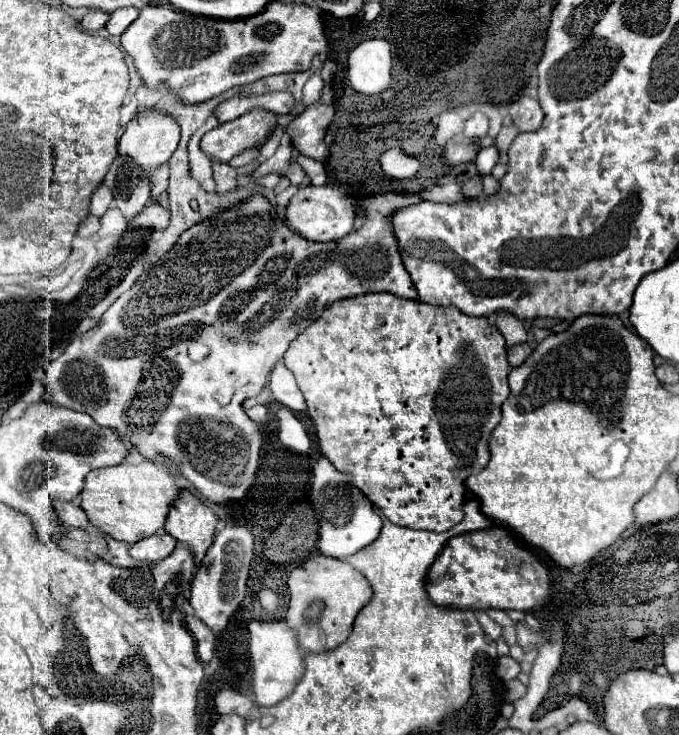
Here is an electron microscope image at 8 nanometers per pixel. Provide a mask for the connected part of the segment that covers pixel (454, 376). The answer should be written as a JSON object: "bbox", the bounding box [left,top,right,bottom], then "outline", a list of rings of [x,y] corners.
{"bbox":[285,293,509,531],"outline":[[[367,293],[351,299],[341,299],[329,305],[319,319],[315,319],[303,333],[299,333],[285,357],[287,369],[295,375],[297,385],[307,401],[309,417],[315,423],[321,453],[343,473],[353,477],[353,485],[365,493],[365,497],[381,509],[381,513],[395,525],[419,529],[419,531],[447,531],[463,519],[465,479],[479,473],[489,461],[487,441],[491,431],[501,421],[501,405],[509,395],[507,375],[509,365],[505,357],[505,341],[497,327],[487,323],[487,317],[469,317],[455,307],[435,307],[423,301],[411,301],[393,293]]]}

